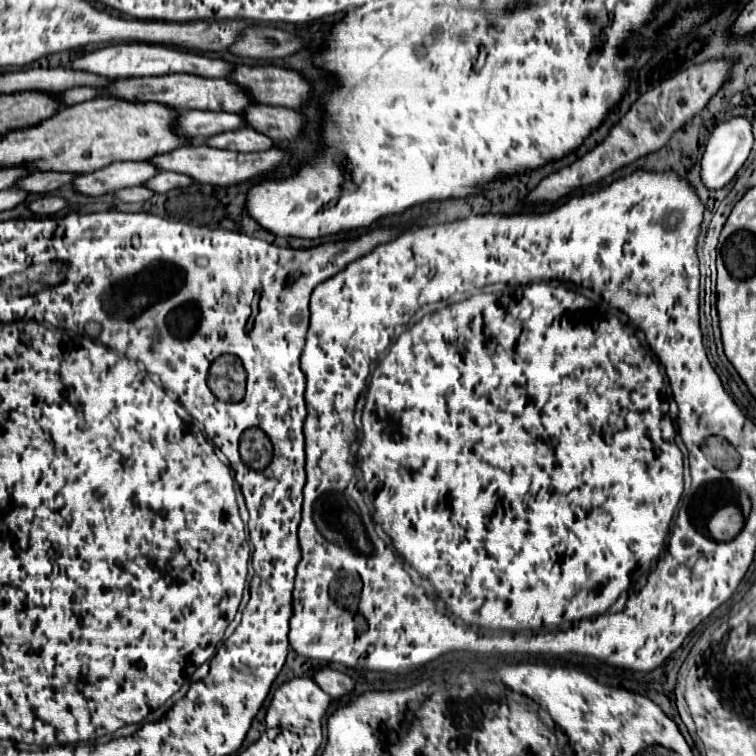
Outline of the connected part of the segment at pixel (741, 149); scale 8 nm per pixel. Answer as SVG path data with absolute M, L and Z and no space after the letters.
M737 117L725 123L719 123L711 137L709 143L705 147L703 159L701 159L701 181L709 191L719 191L723 189L735 175L737 171L743 167L743 163L747 161L749 153L753 147L753 133L751 133L751 121L745 117Z

